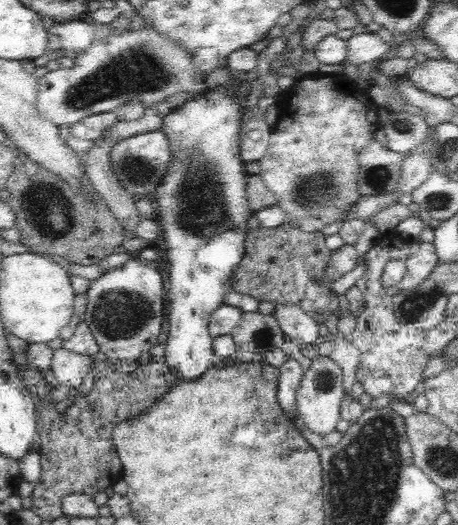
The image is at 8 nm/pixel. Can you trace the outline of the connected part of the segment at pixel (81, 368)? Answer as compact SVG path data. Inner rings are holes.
M63 348L56 349L52 357L52 370L58 388L79 388L83 376L95 359L91 356L71 353Z

